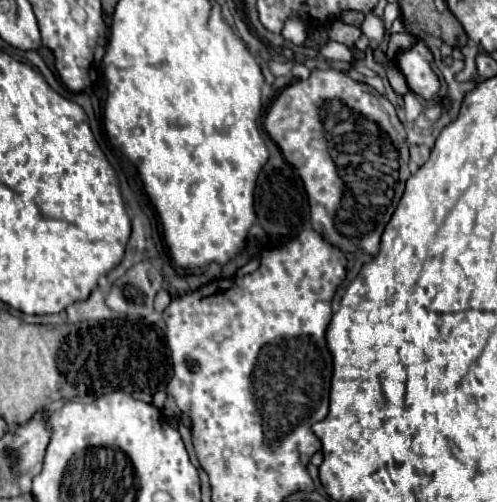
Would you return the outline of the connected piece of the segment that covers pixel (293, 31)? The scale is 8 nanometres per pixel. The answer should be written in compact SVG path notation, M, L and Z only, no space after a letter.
M288 20L282 28L282 36L296 46L303 45L306 41L306 30L308 28L300 20Z

